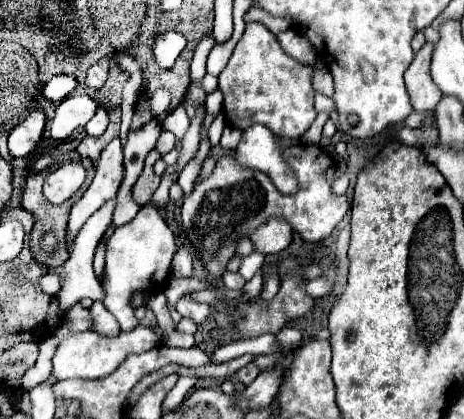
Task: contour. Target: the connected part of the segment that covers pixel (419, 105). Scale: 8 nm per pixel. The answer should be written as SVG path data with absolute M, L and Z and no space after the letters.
M425 43L419 53L415 55L413 63L405 71L405 85L413 103L413 109L417 111L431 111L437 107L441 101L443 93L437 89L437 85L431 79L429 65L431 65L431 53L433 53L433 43Z

